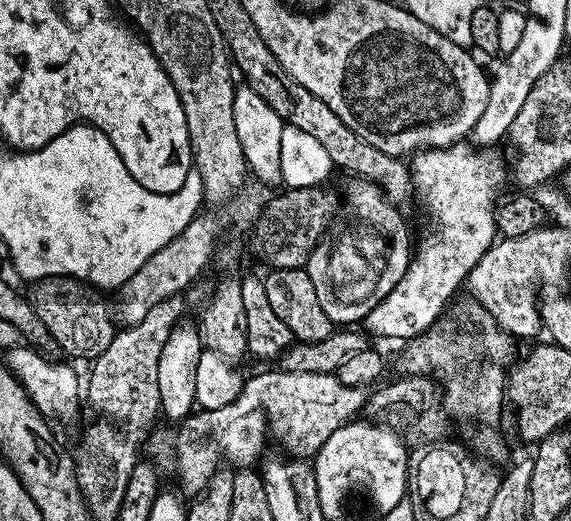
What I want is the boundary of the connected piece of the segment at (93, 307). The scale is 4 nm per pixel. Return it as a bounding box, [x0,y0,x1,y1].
[28,277,111,358]

